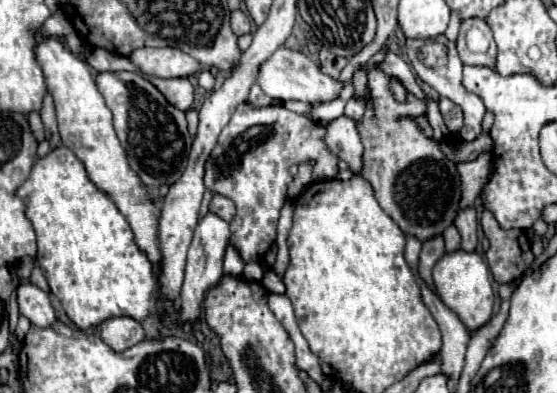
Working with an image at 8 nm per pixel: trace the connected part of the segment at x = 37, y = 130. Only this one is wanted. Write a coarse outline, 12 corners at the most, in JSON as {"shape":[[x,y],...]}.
{"shape":[[38,113],[28,115],[32,135],[38,143],[44,141],[42,127]]}

